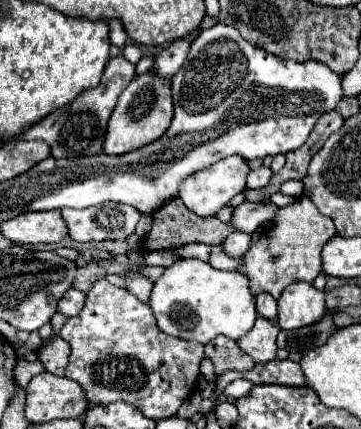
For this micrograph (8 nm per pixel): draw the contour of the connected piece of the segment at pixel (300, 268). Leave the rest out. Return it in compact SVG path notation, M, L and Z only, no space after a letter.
M301 196L295 204L279 208L273 226L261 238L251 242L251 248L241 258L237 270L249 278L253 296L267 292L273 298L279 298L289 284L299 280L313 282L321 274L321 248L333 236L333 220L323 216L307 196Z

